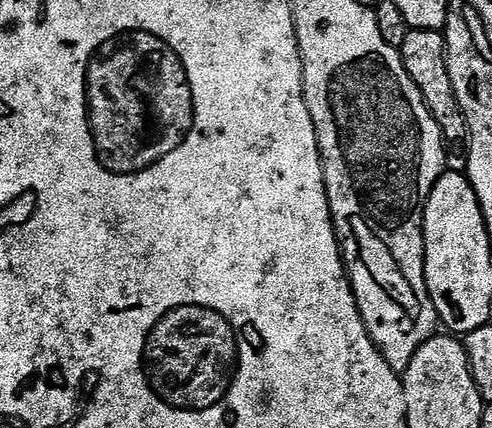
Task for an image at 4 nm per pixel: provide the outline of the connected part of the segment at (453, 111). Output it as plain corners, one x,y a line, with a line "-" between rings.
414,29
406,32
399,46
401,62
405,74
413,80
420,100
429,108
430,115
436,119
441,128
441,136
446,142
452,143
466,136
465,118
453,96
453,84
445,66
445,38
436,29

